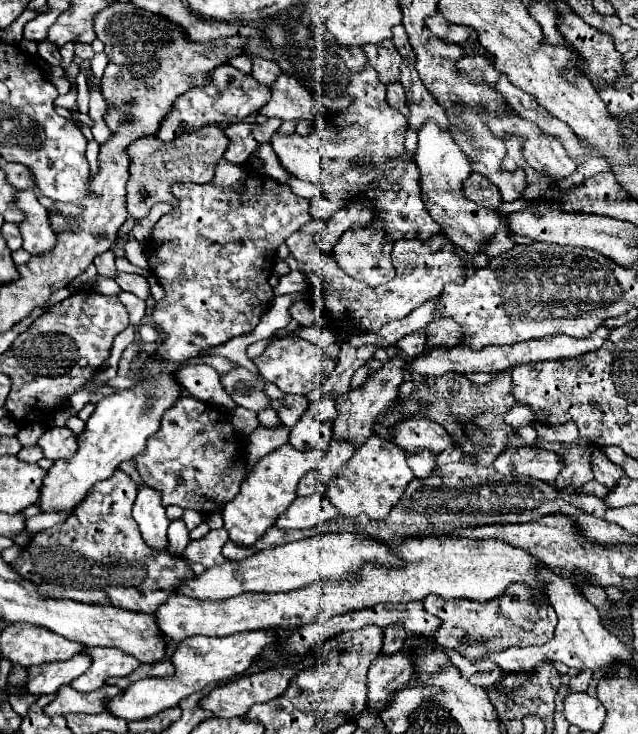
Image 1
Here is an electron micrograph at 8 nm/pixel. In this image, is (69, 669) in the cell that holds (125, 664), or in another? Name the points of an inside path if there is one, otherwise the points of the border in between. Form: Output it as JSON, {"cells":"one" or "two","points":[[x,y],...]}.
{"cells":"two","points":[[71,685],[75,678],[84,674],[89,669],[89,666],[91,666],[90,656],[86,654],[80,655]]}

